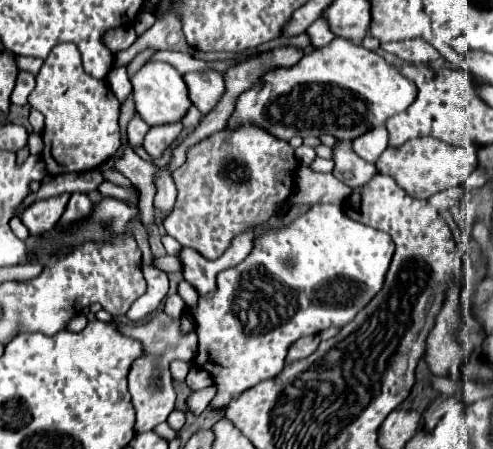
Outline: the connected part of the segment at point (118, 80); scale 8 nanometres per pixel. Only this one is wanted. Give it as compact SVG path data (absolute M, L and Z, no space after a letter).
M127 65L112 68L110 71L112 72L108 73L107 81L122 106L132 91L132 85L127 74Z

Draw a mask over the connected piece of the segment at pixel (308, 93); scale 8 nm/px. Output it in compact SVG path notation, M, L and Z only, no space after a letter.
M336 37L328 45L306 53L296 65L270 71L258 85L244 91L228 127L254 123L284 141L294 135L320 137L324 133L354 141L370 127L384 125L388 117L402 113L416 93L414 83L406 81L380 55Z

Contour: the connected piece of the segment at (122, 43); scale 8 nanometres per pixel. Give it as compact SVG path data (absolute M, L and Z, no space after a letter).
M116 27L116 29L110 29L104 33L102 37L102 43L116 55L118 51L124 51L128 49L132 43L136 41L136 33L134 33L134 27Z

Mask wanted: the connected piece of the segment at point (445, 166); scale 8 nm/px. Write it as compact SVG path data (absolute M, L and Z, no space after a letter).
M424 137L408 141L402 145L402 149L386 149L378 157L376 169L378 173L392 177L410 197L428 199L438 191L462 185L470 177L470 173L476 169L476 149L454 147L442 141L434 141L432 137Z

